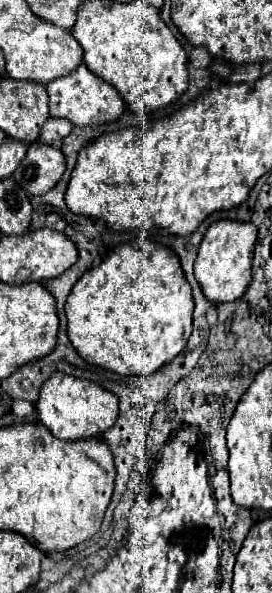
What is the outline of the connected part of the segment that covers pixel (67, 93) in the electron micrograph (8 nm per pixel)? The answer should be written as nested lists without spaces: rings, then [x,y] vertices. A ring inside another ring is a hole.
[[[84,63],[80,67],[76,67],[72,73],[50,81],[46,89],[48,89],[48,97],[50,97],[50,115],[68,119],[74,127],[110,123],[110,121],[118,119],[124,111],[124,101],[122,101],[118,89],[114,89],[114,85],[106,83],[104,79],[100,79],[98,75],[88,71],[88,67]]]

